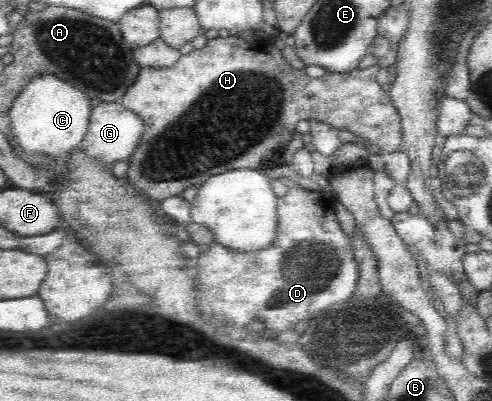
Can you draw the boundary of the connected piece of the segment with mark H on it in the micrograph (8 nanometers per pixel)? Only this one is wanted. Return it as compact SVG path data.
M230 35L230 37L216 37L212 41L206 43L206 47L202 49L194 49L188 54L182 54L180 59L168 67L168 69L154 69L153 67L142 67L139 74L136 76L134 83L126 91L126 95L122 97L124 107L133 111L143 121L143 132L140 136L138 145L134 148L133 154L130 155L129 168L127 169L128 179L136 189L142 189L142 195L146 195L148 199L168 199L172 195L178 195L184 191L184 187L194 185L194 187L202 187L202 183L216 175L216 173L224 173L228 169L264 169L268 163L272 165L280 164L281 159L279 149L281 148L281 133L282 130L291 130L296 127L296 124L301 119L316 120L322 123L327 123L336 129L346 129L351 131L362 141L368 141L373 147L379 149L380 154L396 151L401 147L402 130L401 117L392 105L389 93L382 89L381 84L378 83L376 77L368 77L372 87L358 87L362 81L358 79L360 71L365 69L356 68L350 73L328 72L322 77L312 78L306 74L303 69L296 69L290 66L286 61L282 50L274 48L272 39L262 39L257 41L247 41L240 36Z

